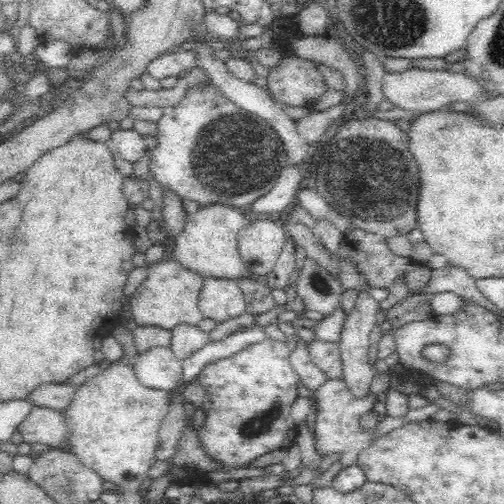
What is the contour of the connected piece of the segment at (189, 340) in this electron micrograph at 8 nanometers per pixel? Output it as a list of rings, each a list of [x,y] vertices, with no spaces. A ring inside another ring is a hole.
[[[178,324],[171,330],[172,339],[170,349],[178,360],[186,360],[194,352],[204,348],[211,341],[209,333],[200,329],[200,327],[191,324]]]

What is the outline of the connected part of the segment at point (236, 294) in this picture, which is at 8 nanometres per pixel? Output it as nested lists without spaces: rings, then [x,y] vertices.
[[[205,278],[197,303],[202,316],[216,323],[240,316],[247,310],[237,279]]]

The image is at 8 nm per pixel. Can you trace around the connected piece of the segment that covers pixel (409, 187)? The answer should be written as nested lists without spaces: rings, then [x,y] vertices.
[[[368,117],[348,120],[333,139],[310,143],[306,183],[353,226],[389,239],[417,226],[418,165],[408,150],[408,134],[396,122]]]

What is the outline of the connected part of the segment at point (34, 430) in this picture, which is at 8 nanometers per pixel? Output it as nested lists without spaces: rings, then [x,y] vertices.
[[[34,406],[30,414],[17,426],[22,440],[31,444],[47,444],[51,448],[61,448],[67,443],[68,423],[61,411]]]

